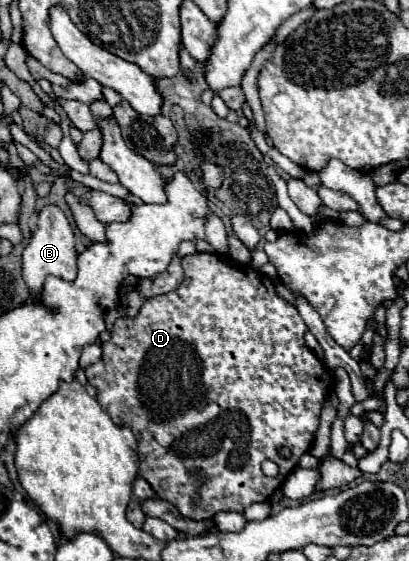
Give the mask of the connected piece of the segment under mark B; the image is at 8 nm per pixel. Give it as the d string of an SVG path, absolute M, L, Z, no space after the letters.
M54 204L44 206L38 214L38 230L32 232L32 238L30 238L30 242L22 254L22 274L24 274L24 280L26 280L32 296L36 296L42 290L44 278L48 274L58 276L62 280L74 280L76 272L78 272L76 254L78 252L76 252L74 230L72 230L66 214Z

